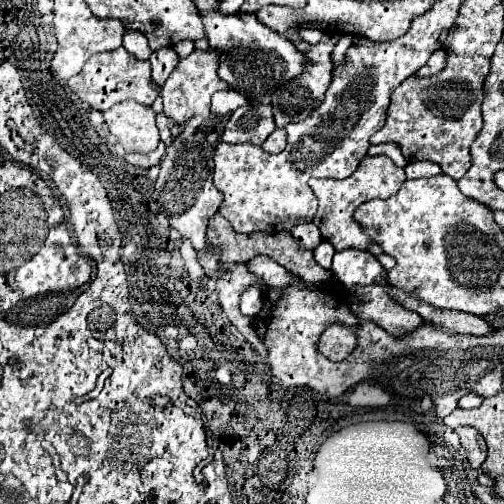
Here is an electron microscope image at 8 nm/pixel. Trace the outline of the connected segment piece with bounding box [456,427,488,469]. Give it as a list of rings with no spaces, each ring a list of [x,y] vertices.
[[[458,427],[456,433],[458,433],[458,437],[460,437],[462,447],[464,447],[466,453],[468,453],[470,465],[472,465],[474,469],[478,469],[478,467],[486,461],[486,451],[488,451],[484,437],[482,437],[474,427]]]

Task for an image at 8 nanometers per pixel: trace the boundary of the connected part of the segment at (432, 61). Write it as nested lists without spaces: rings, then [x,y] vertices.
[[[438,49],[438,51],[434,51],[434,53],[430,55],[428,63],[426,63],[422,69],[418,69],[416,75],[420,75],[420,77],[434,75],[434,73],[438,73],[444,65],[446,65],[446,51],[444,51],[444,49]]]

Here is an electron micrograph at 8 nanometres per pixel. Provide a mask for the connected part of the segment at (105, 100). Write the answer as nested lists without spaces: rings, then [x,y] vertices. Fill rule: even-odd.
[[[118,47],[108,53],[96,53],[94,57],[90,57],[84,69],[76,77],[68,79],[68,85],[72,89],[84,89],[84,101],[94,109],[106,111],[126,99],[134,99],[142,105],[152,105],[158,97],[158,91],[150,85],[150,61],[138,61],[124,47]],[[116,69],[120,69],[120,73],[116,73]]]

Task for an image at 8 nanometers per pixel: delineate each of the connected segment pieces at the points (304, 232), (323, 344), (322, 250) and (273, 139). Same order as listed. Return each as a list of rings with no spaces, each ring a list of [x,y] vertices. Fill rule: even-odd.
[[[304,223],[304,225],[296,225],[296,229],[292,229],[292,235],[294,239],[298,239],[298,243],[302,243],[306,249],[314,249],[322,237],[320,237],[320,231],[314,223]]]
[[[332,323],[328,329],[324,329],[318,341],[318,351],[333,362],[346,359],[354,349],[356,349],[356,331],[342,329],[342,323]]]
[[[322,241],[321,244],[313,250],[314,259],[324,269],[330,269],[332,258],[335,253],[334,247],[328,241]]]
[[[276,129],[264,143],[262,143],[262,149],[266,153],[280,153],[284,151],[286,147],[286,131],[284,129]]]

